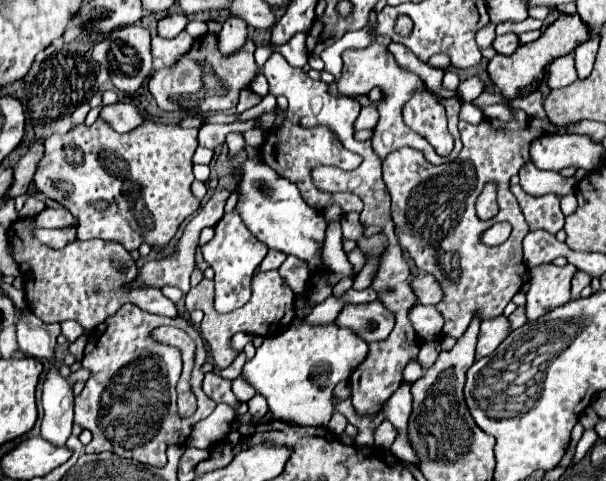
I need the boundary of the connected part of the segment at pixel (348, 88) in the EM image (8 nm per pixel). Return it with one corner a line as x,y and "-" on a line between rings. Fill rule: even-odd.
372,42
370,46
360,48
360,50
346,50
342,54
342,60
344,60
342,78
336,82
342,94
368,94
372,88
380,88
380,92
384,94
384,100
378,104
380,120
378,120
378,124
374,128
374,136
372,136
372,148
374,148
374,152
380,158
384,158
384,156
388,156
388,152
392,152
396,148
412,146
412,148
420,150
430,164
444,164
446,160
442,156
434,154
434,148
430,148
428,140
424,136
420,136
418,132
410,130
404,124
404,120
402,120
402,108
404,108
404,104
416,92
422,92
426,88
426,84
420,80
420,76
414,74
414,72
408,72
408,70
400,68
398,62
394,60
394,56
388,52
388,48
382,46
382,44
378,44
378,42

